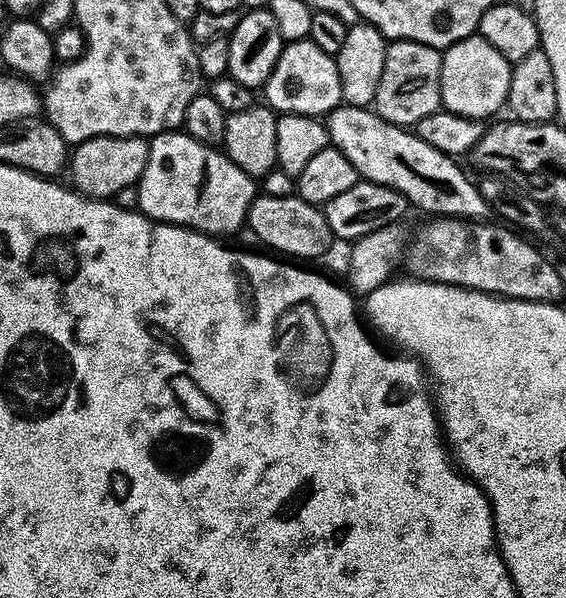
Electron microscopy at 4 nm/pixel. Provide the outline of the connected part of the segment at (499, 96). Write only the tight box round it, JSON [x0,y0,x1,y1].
[440,33,513,120]

